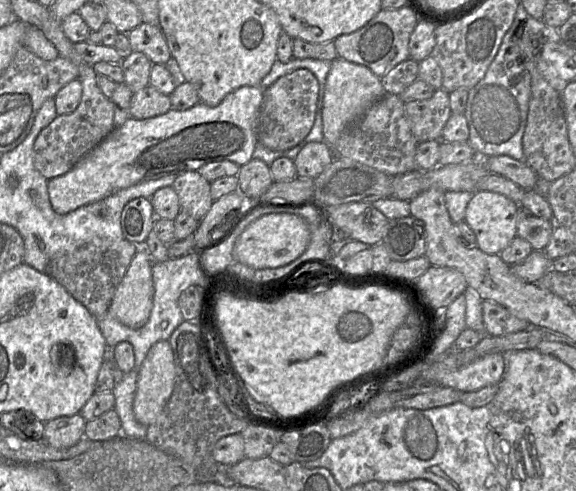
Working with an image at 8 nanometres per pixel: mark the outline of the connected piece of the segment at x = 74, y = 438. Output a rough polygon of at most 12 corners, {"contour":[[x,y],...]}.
{"contour":[[80,413],[45,423],[44,440],[68,448],[85,436]]}

